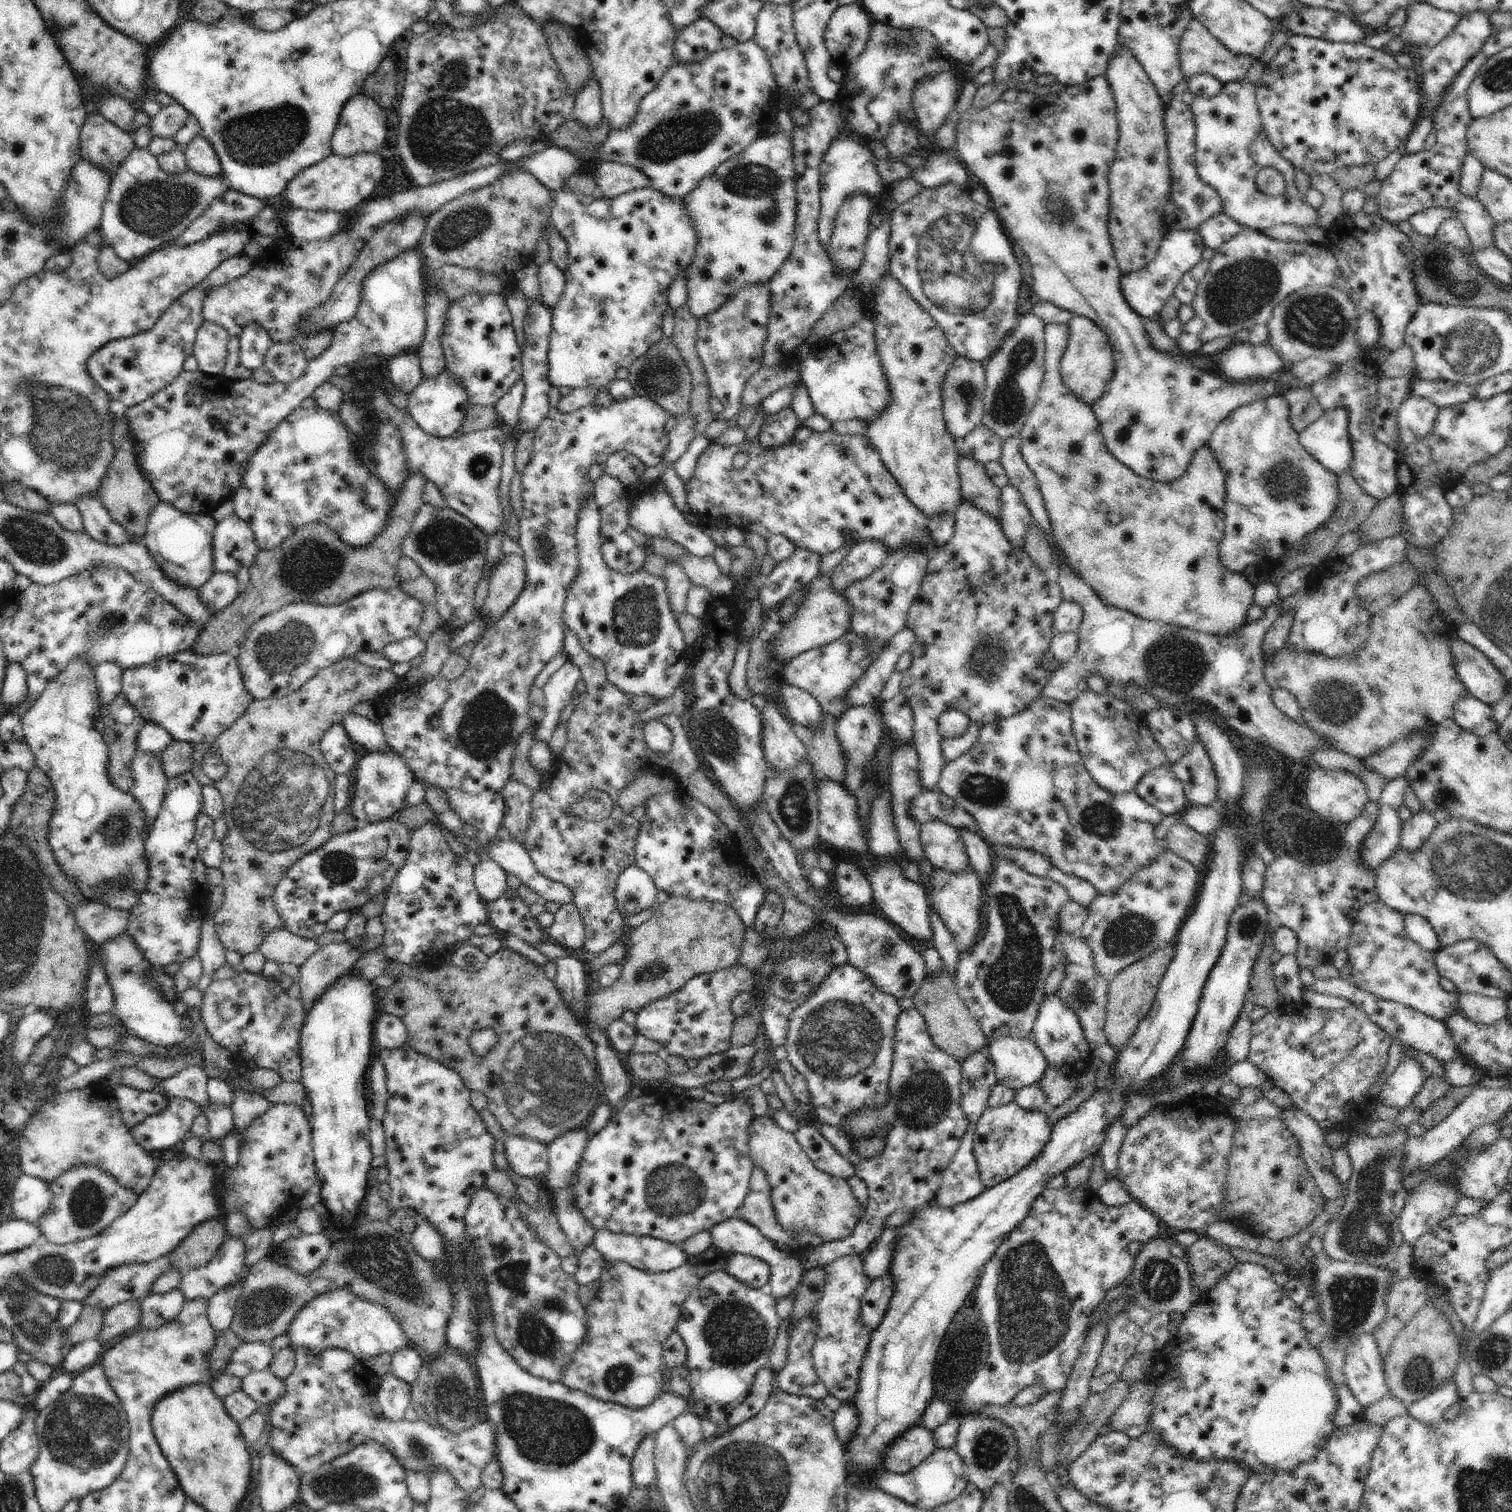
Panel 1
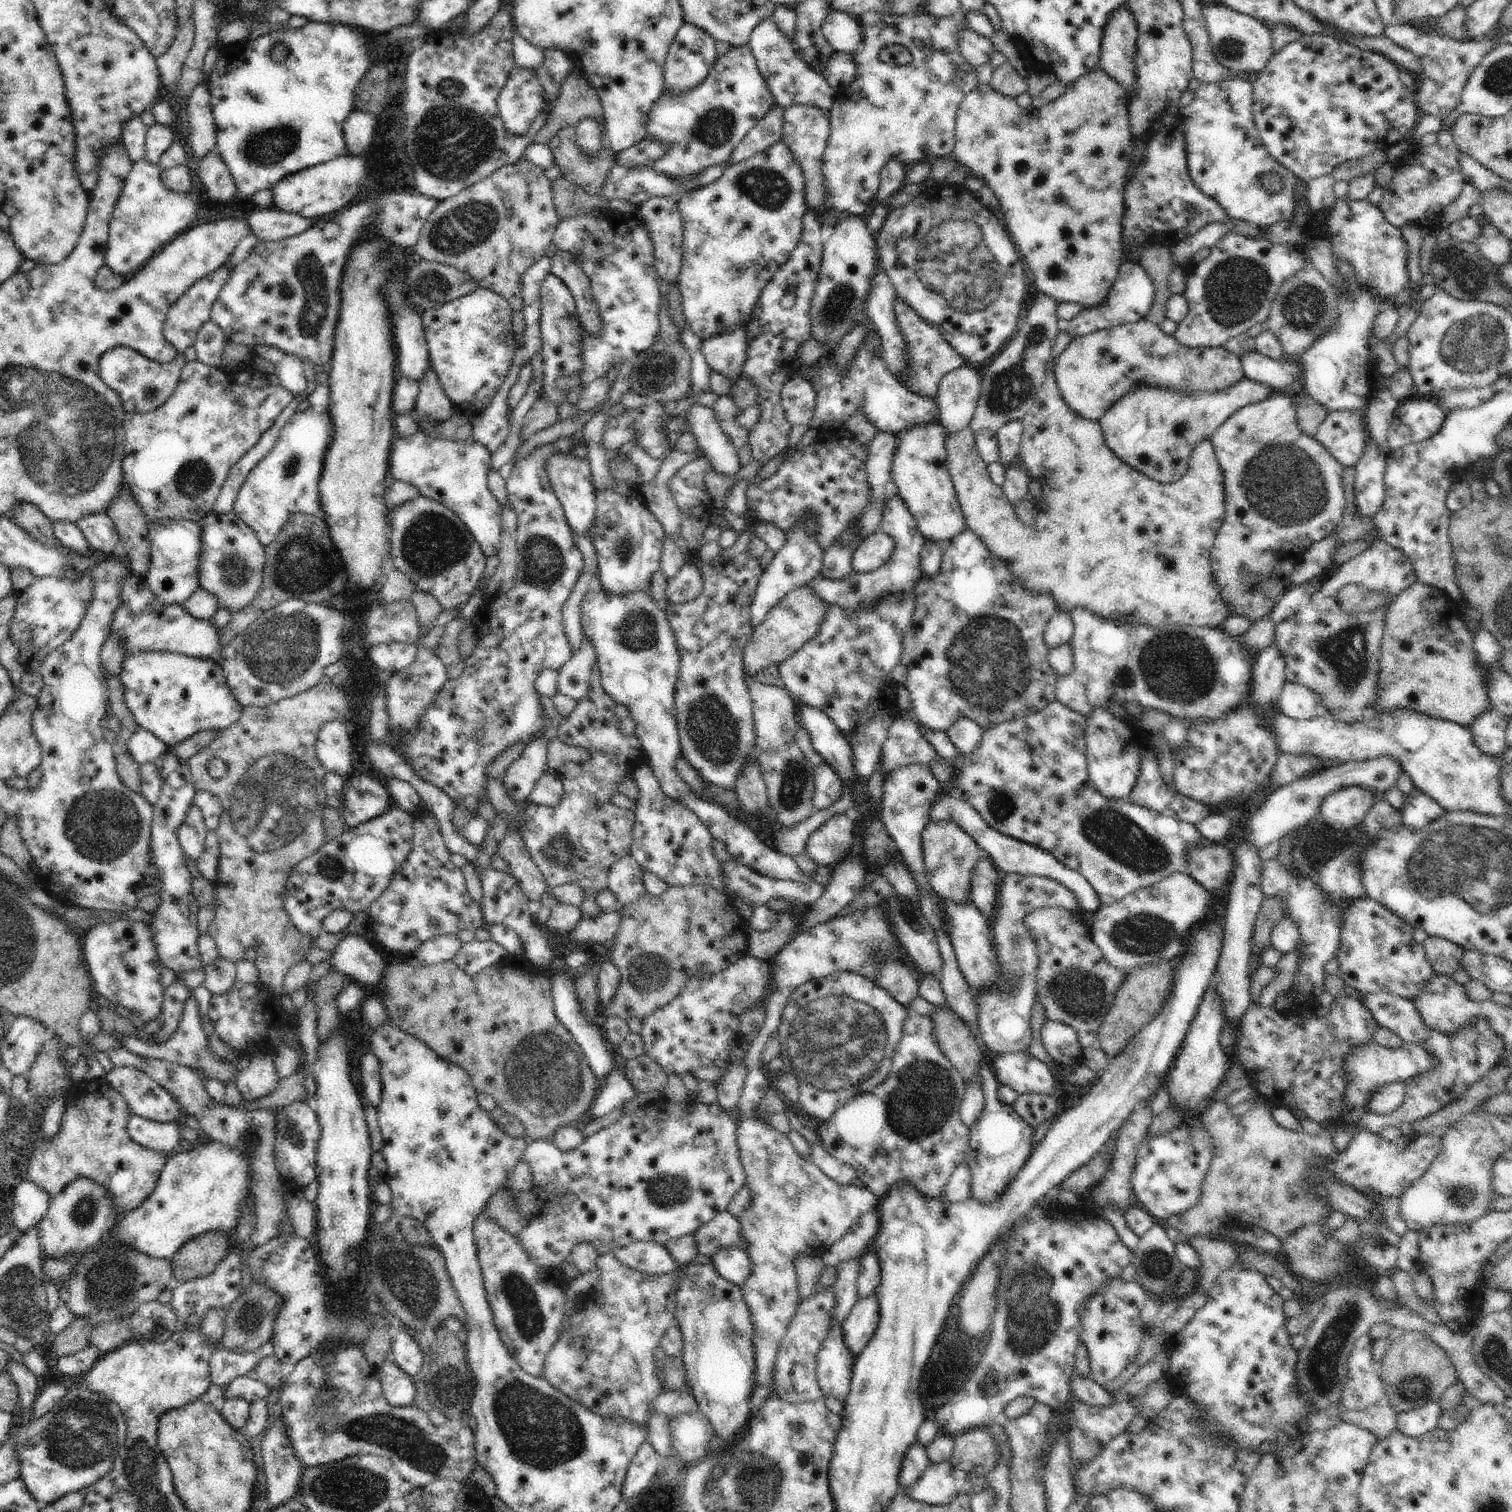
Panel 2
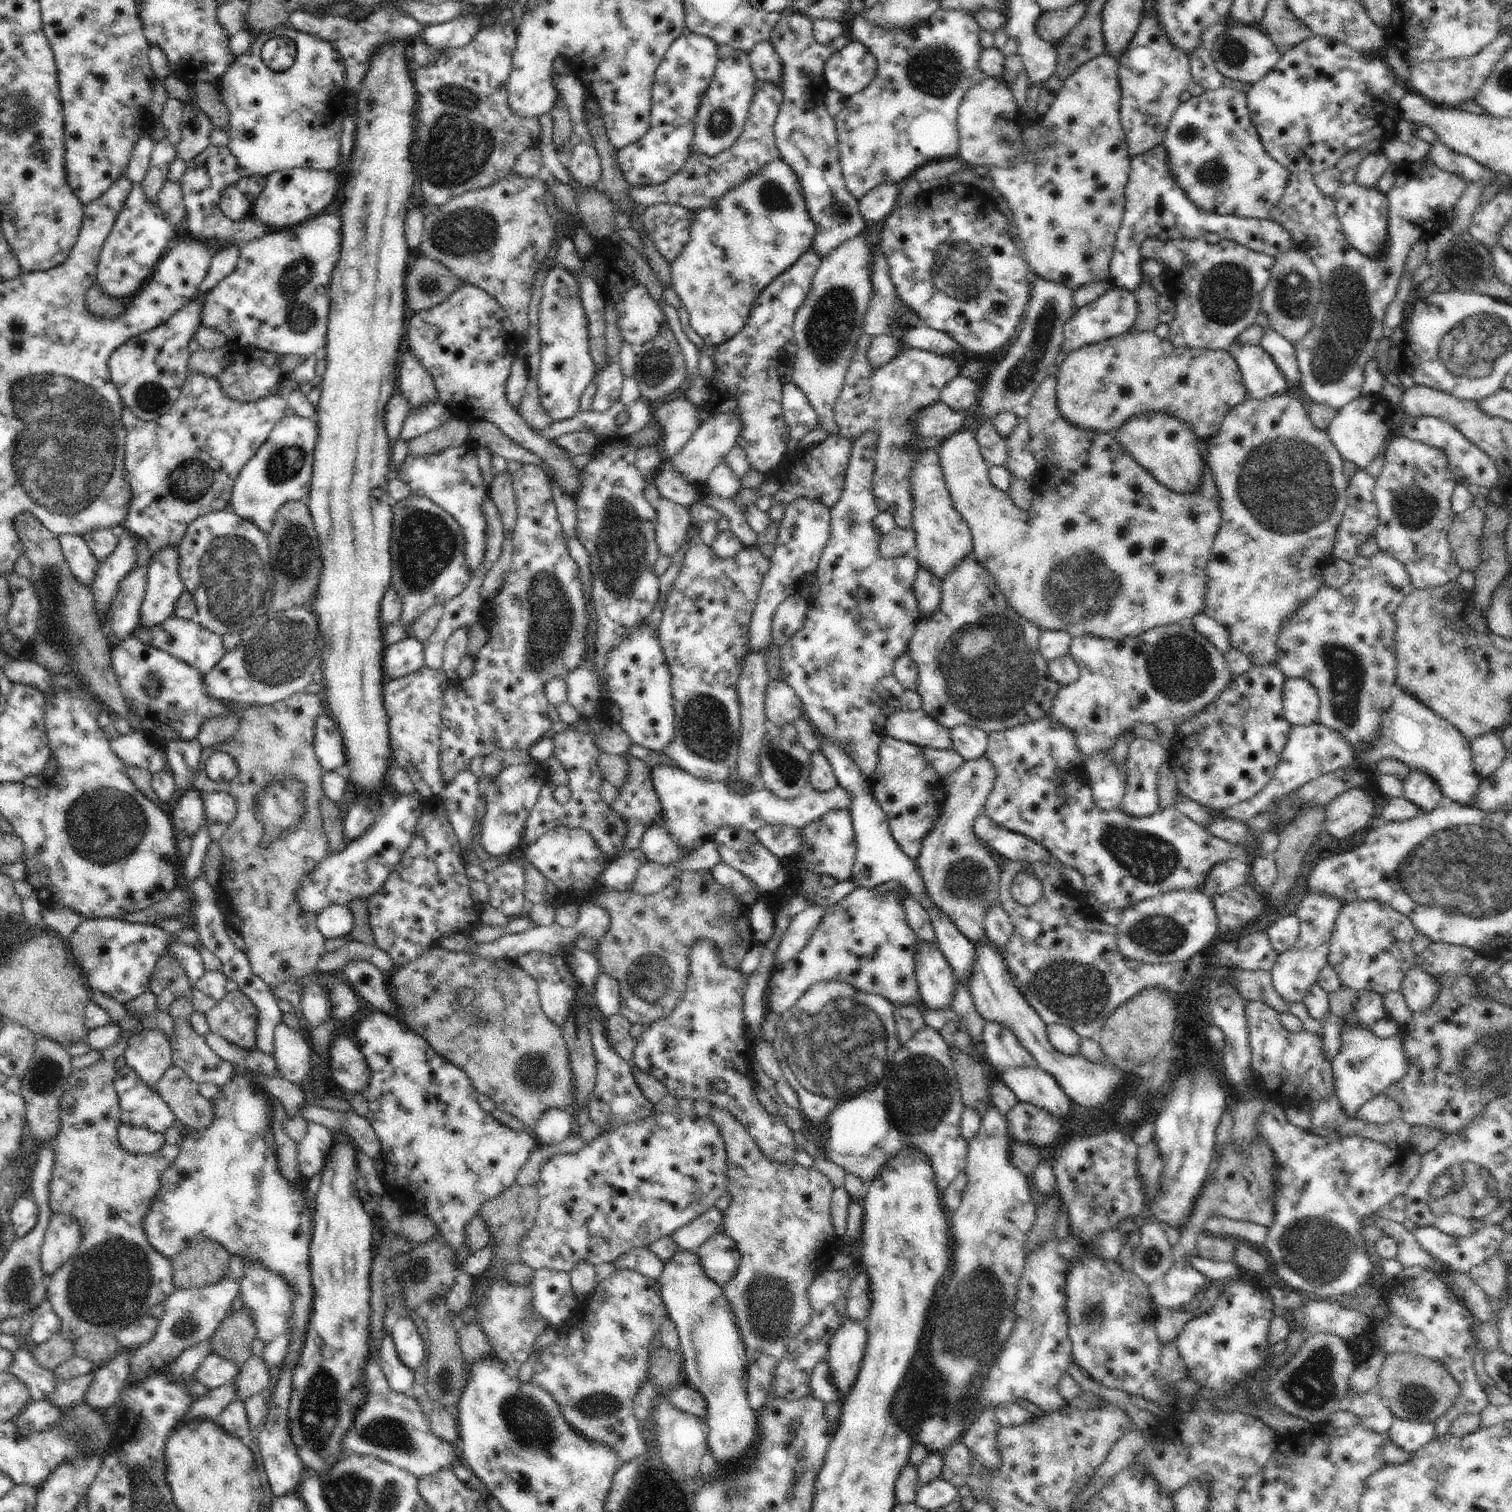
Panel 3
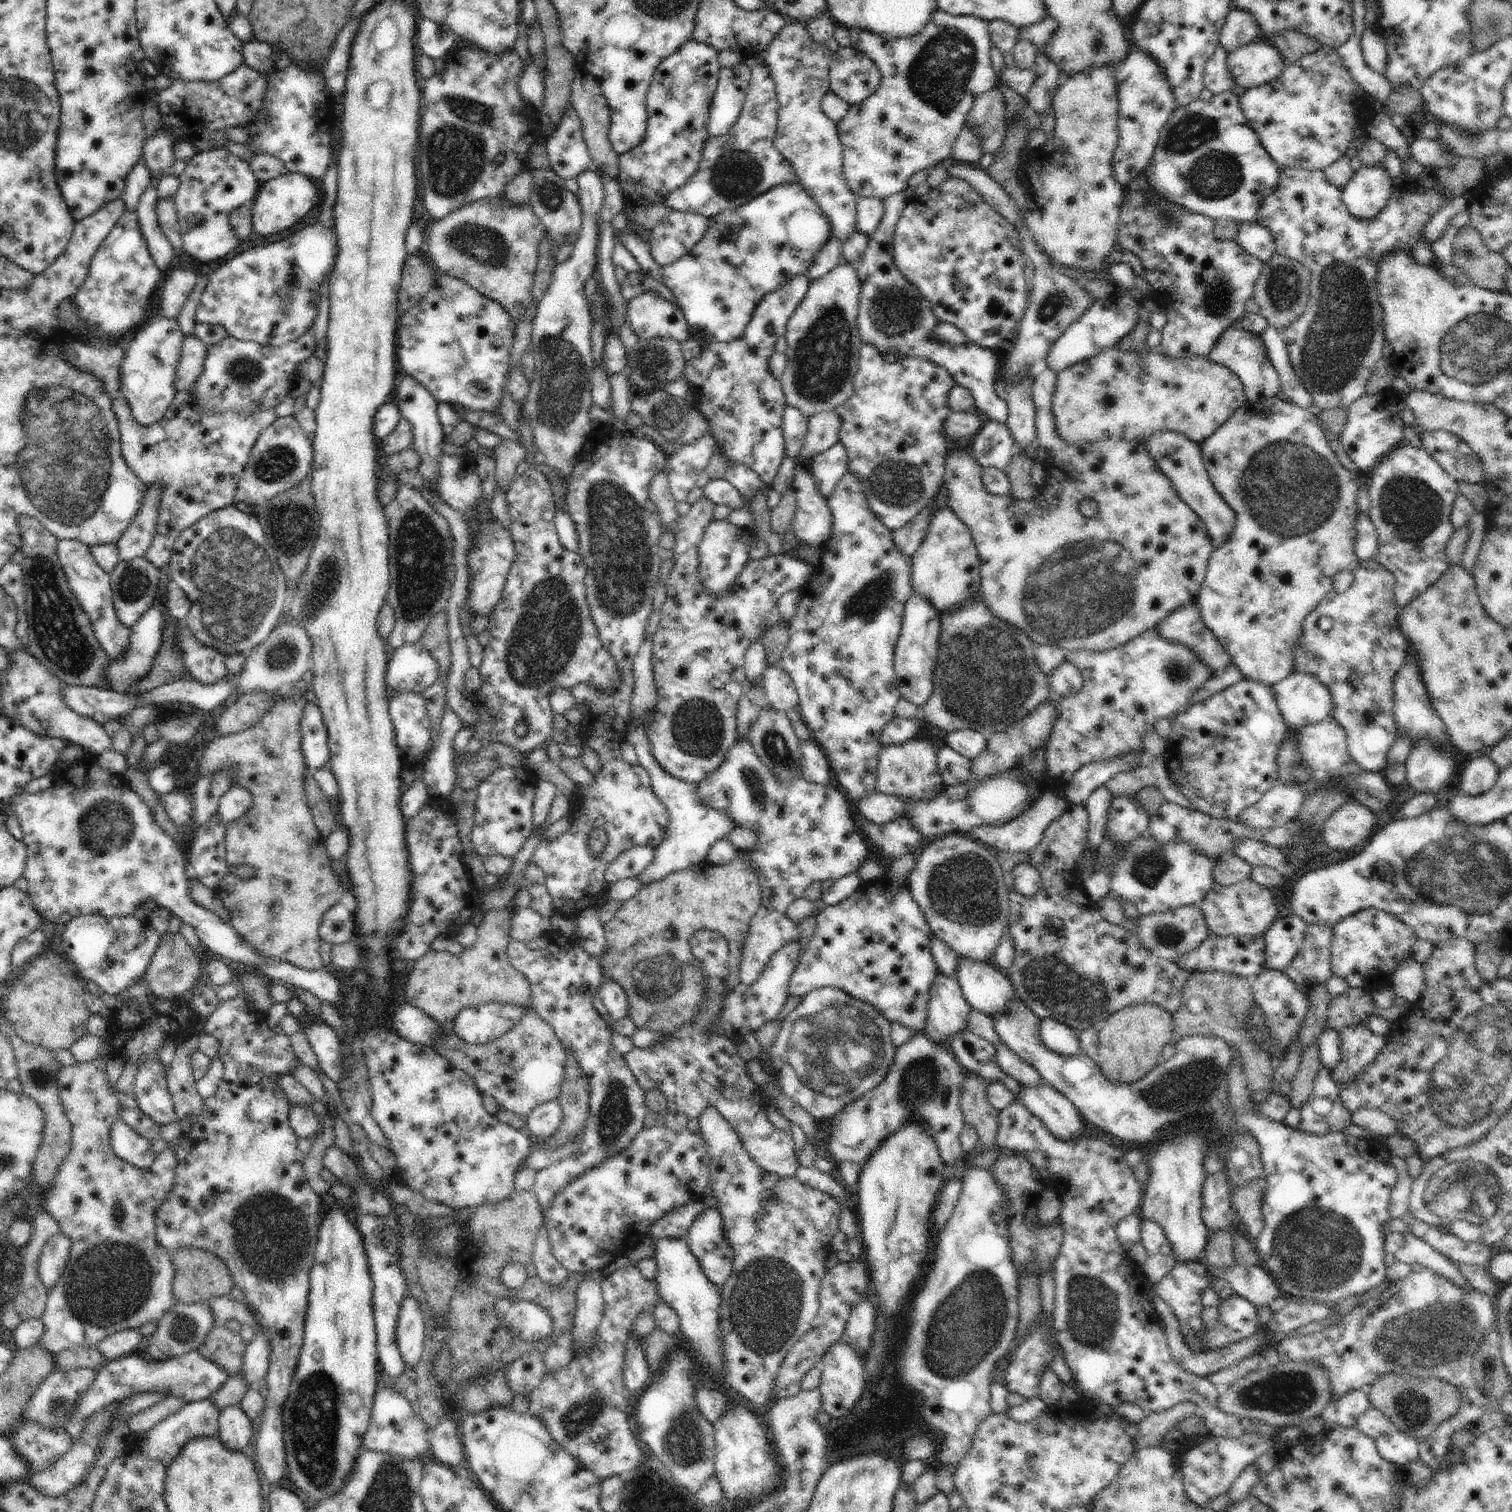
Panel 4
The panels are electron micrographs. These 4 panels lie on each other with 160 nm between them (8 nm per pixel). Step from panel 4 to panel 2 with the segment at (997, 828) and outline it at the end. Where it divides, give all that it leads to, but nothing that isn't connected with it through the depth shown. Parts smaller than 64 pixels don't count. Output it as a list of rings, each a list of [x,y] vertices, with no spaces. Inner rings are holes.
[[[948,794],[945,796],[942,795],[939,800],[931,806],[930,816],[931,820],[947,821],[950,819],[952,822],[960,825],[976,841],[976,844],[983,850],[984,854],[992,857],[995,866],[999,870],[1002,870],[1002,872],[1026,876],[1036,875],[1054,879],[1077,895],[1079,910],[1094,914],[1099,909],[1101,904],[1097,892],[1084,876],[1080,874],[1080,871],[1062,864],[1048,851],[998,832],[982,818],[982,815],[977,812],[968,800],[964,798],[960,800]]]

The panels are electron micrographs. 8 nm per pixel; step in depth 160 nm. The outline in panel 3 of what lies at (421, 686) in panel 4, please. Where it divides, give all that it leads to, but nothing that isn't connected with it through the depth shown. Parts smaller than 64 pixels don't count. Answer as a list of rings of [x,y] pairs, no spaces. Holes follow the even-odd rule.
[[[408,636],[384,649],[382,668],[387,680],[418,673],[424,666],[423,644],[416,637]]]

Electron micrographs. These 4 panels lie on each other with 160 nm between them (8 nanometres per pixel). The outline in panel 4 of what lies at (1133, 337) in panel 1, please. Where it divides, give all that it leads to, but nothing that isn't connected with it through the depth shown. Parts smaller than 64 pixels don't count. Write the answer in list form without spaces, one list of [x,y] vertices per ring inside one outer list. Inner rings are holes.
[[[1090,67],[1072,76],[1059,86],[1051,108],[1055,116],[1052,138],[1044,146],[1031,151],[1024,147],[1017,175],[1022,186],[1030,188],[1025,214],[1029,230],[1037,247],[1047,256],[1050,264],[1091,271],[1102,270],[1103,260],[1117,246],[1119,218],[1126,189],[1115,179],[1113,154],[1118,146],[1119,100],[1116,90],[1116,68]],[[997,86],[973,100],[965,122],[981,138],[983,154],[996,156],[1008,130],[1005,102]],[[1166,431],[1152,435],[1144,440],[1150,454],[1156,461],[1160,470],[1172,481],[1178,496],[1200,517],[1204,523],[1207,535],[1211,540],[1213,550],[1228,542],[1232,536],[1236,524],[1235,512],[1230,508],[1224,499],[1216,492],[1211,483],[1210,475],[1206,470],[1199,443],[1188,440],[1186,435]]]

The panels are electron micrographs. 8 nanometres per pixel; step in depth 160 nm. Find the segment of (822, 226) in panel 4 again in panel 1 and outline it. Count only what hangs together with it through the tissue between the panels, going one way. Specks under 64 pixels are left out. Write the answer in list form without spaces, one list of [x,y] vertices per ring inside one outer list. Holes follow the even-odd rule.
[[[779,110],[776,116],[778,134],[759,137],[751,146],[731,160],[720,164],[708,174],[683,200],[686,202],[688,218],[698,234],[696,256],[686,270],[688,302],[692,316],[702,320],[716,312],[726,300],[752,284],[766,284],[780,270],[794,247],[797,218],[796,172],[794,172],[794,148],[792,148],[791,114]]]

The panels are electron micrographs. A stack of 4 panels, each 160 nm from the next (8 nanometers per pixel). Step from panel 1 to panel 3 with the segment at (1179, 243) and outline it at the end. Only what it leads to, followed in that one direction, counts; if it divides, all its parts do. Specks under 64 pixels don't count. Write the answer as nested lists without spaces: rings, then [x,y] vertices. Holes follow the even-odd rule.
[[[1114,286],[1094,302],[1076,310],[1064,327],[1062,352],[1068,356],[1083,346],[1093,345],[1130,331],[1138,316],[1138,303],[1135,293]]]

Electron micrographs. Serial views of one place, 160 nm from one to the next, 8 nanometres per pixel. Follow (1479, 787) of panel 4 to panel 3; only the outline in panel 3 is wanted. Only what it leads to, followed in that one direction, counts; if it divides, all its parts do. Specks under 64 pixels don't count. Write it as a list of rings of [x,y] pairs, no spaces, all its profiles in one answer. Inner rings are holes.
[[[1484,733],[1471,742],[1473,767],[1480,779],[1492,776],[1500,768],[1506,749],[1499,737],[1500,733]]]

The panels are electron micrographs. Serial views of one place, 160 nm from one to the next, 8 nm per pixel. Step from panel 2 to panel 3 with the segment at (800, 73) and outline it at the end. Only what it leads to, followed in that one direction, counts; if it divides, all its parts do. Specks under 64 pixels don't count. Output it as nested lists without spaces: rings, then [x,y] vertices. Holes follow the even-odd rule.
[[[769,40],[756,43],[749,52],[749,61],[757,79],[780,86],[783,75],[782,61]]]

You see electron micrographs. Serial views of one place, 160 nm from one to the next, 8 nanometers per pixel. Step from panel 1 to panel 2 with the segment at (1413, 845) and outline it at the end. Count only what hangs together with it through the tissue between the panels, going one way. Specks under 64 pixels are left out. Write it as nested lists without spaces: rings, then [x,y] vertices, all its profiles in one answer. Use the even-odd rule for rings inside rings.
[[[1414,787],[1410,794],[1405,796],[1405,803],[1401,810],[1403,811],[1403,824],[1414,830],[1430,824],[1445,811],[1436,800],[1430,798],[1418,787]]]

